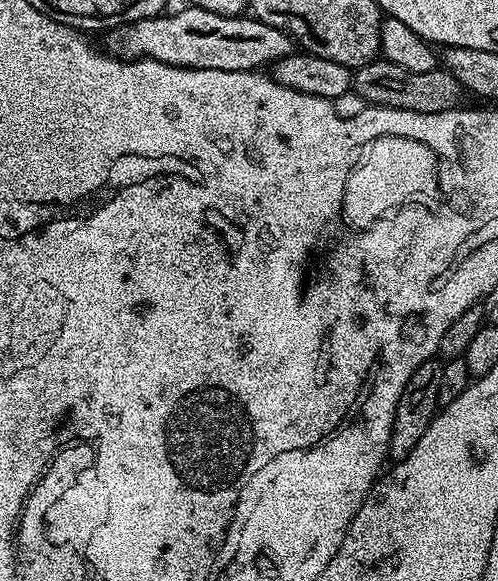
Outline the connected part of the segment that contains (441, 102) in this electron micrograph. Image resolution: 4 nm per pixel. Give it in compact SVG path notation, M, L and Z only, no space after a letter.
M381 57L353 72L352 91L362 97L368 105L408 109L416 113L453 111L464 103L464 89L449 71L439 69L428 73L408 73L408 69L400 69L400 65L392 65Z

